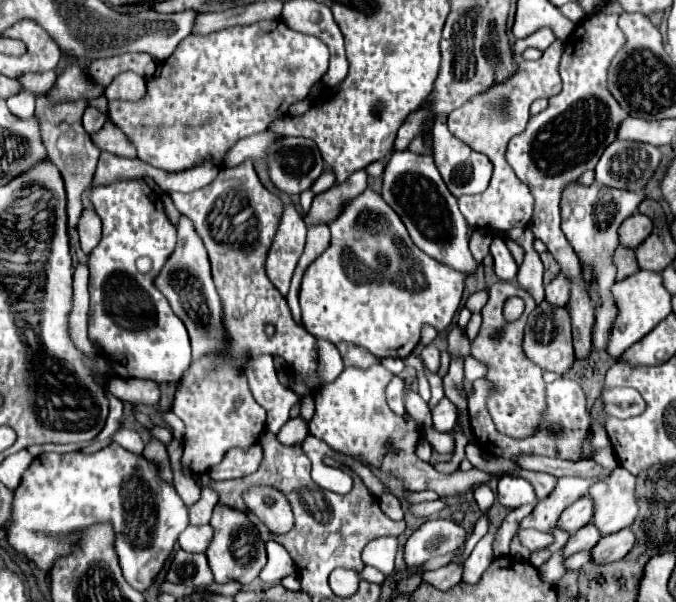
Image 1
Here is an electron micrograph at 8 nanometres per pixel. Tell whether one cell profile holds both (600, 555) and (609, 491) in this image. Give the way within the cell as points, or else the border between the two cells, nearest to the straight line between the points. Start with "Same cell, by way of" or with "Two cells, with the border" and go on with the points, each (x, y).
Two cells, with the border (602, 537), (615, 534), (615, 532), (619, 532), (619, 530), (624, 530), (625, 528), (629, 527)

